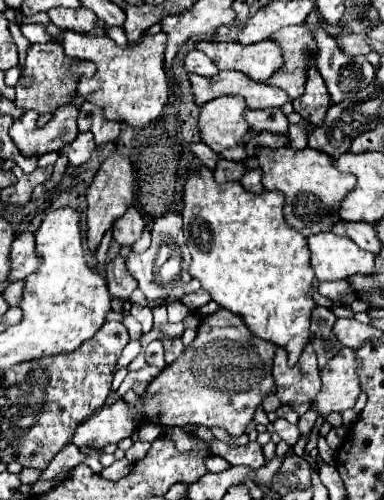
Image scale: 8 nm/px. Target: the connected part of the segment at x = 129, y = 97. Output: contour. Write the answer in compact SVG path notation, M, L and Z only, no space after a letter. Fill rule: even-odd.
M66 32L62 40L66 56L72 60L90 60L98 66L96 76L80 78L78 94L102 108L106 120L116 120L134 128L156 120L168 100L168 76L164 70L166 34L144 34L138 44L126 48L118 46L108 36L84 36L78 32Z

